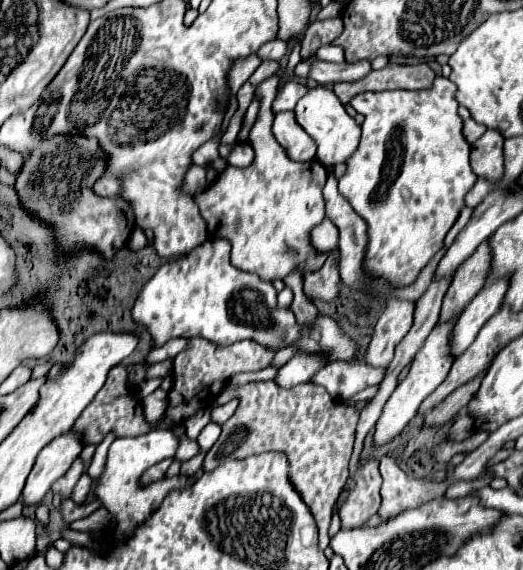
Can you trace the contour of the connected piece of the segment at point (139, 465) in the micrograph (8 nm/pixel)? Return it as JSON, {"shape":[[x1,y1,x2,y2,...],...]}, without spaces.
{"shape":[[152,430,148,434,136,436,136,438,116,438,110,446,108,460,106,460,106,470,98,480,96,486,96,496,98,500,108,508,110,514,116,516,115,543,122,536,130,536,138,524,142,524,148,516,157,510,163,502,166,490,164,486,144,486,140,482,142,474,156,462,164,458,172,458,178,450,180,438,172,430]]}

